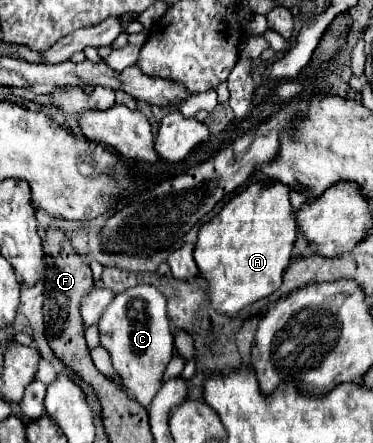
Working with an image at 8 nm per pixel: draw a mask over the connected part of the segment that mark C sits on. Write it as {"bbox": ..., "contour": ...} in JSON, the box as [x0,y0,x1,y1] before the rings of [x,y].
{"bbox":[97,284,173,408],"contour":[[[139,284],[115,294],[97,322],[101,346],[111,354],[113,366],[121,374],[127,392],[145,408],[151,406],[151,400],[161,388],[163,370],[173,356],[173,332],[165,306],[165,296],[157,288]]]}

